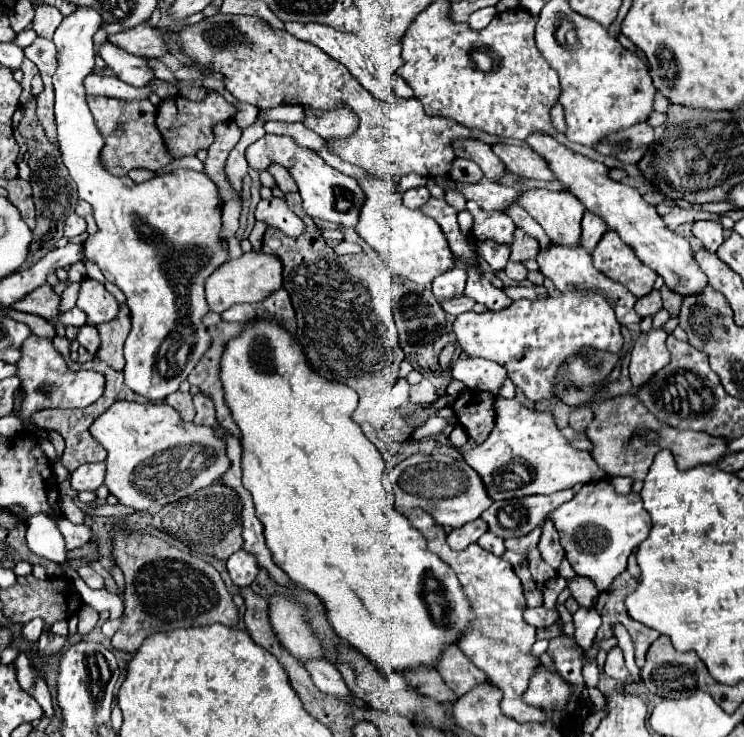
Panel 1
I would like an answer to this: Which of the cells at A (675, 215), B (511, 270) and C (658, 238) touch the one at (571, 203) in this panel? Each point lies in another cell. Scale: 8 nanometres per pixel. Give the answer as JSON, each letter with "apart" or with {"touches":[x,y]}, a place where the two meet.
{"A":"apart","B":"apart","C":{"touches":[578,199]}}

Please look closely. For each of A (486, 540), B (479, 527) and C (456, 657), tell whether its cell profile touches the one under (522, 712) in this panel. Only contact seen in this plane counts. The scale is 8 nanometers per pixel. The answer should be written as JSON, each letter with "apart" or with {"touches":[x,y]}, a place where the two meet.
{"A":{"touches":[488,550]},"B":{"touches":[457,549]},"C":{"touches":[472,661]}}

